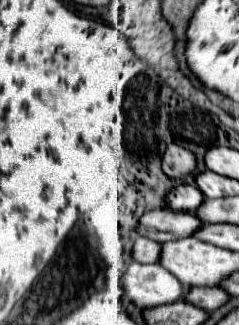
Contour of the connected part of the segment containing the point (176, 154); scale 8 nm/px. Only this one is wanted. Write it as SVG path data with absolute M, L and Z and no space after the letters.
M170 144L162 156L162 170L170 178L184 178L196 170L196 156L178 144Z

